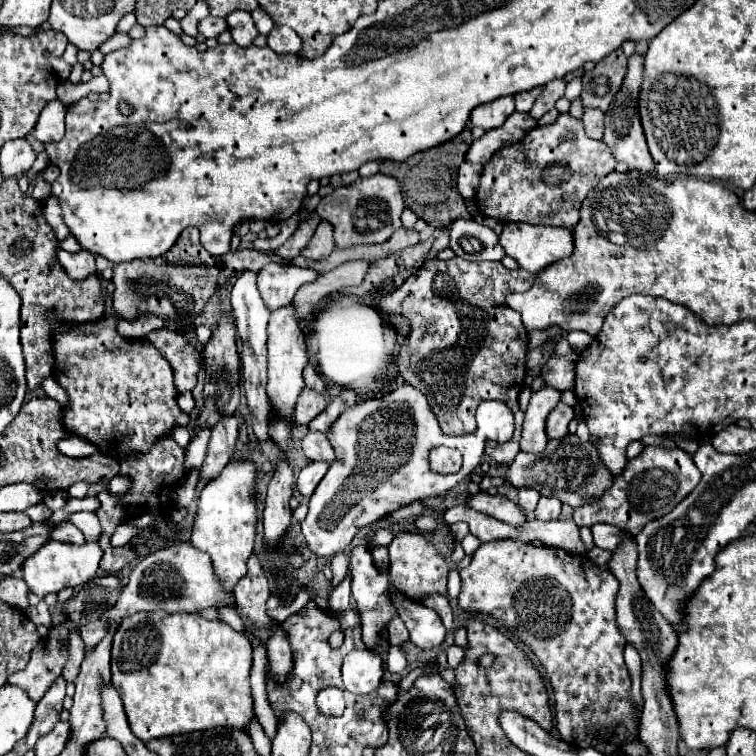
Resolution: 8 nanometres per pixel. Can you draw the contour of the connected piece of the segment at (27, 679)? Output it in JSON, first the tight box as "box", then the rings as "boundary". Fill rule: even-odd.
{"box":[8,625,66,701],"boundary":[[[54,625],[48,637],[44,637],[34,649],[34,655],[26,669],[10,675],[8,683],[24,689],[34,701],[42,699],[42,695],[50,689],[50,683],[60,677],[62,667],[66,663],[66,653],[58,649],[60,637],[66,637],[66,631],[60,625]]]}

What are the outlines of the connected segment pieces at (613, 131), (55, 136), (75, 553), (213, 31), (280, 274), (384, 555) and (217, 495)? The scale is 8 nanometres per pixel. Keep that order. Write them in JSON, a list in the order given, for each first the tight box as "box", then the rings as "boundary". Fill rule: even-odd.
[{"box":[602,53,654,173],"boundary":[[[634,53],[628,57],[628,73],[626,73],[618,93],[614,95],[614,101],[610,103],[610,107],[606,111],[606,131],[604,131],[602,141],[610,147],[612,155],[618,161],[628,163],[630,169],[638,169],[642,173],[654,173],[654,161],[648,151],[644,129],[640,123],[640,113],[638,113],[638,93],[640,93],[642,77],[644,77],[644,55]]]},{"box":[32,99,66,143],"boundary":[[[58,99],[50,101],[42,109],[32,135],[42,143],[60,141],[64,137],[64,115],[66,115],[66,105],[62,105]]]},{"box":[24,541,102,597],"boundary":[[[48,541],[44,543],[30,559],[24,563],[24,581],[36,593],[38,597],[44,597],[48,593],[58,593],[66,587],[80,587],[86,585],[90,579],[96,577],[98,573],[98,563],[102,559],[102,549],[98,543],[58,543],[58,541]]]},{"box":[198,17,226,37],"boundary":[[[206,17],[198,23],[198,31],[204,35],[204,37],[218,37],[224,29],[226,29],[226,21],[224,19],[214,19],[214,17]]]},{"box":[258,263,320,311],"boundary":[[[268,263],[258,271],[258,289],[264,299],[264,303],[270,307],[270,311],[276,311],[278,307],[288,305],[296,291],[312,283],[320,273],[314,269],[300,269],[300,267],[286,267],[280,263]]]},{"box":[372,545,388,569],"boundary":[[[382,545],[372,547],[372,557],[374,557],[374,563],[376,563],[380,569],[388,567],[388,547],[382,547]]]},{"box":[192,459,258,589],"boundary":[[[250,459],[232,461],[230,467],[226,467],[226,471],[222,471],[214,483],[208,483],[198,497],[198,515],[192,529],[192,545],[204,553],[210,553],[214,571],[226,589],[234,589],[238,579],[246,575],[246,561],[254,549],[258,525],[256,475],[256,463]]]}]

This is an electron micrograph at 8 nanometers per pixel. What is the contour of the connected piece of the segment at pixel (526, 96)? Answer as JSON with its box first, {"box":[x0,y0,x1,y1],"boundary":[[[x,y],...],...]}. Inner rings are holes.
{"box":[514,87,542,111],"boundary":[[[538,87],[538,89],[534,89],[534,91],[526,91],[526,93],[518,93],[518,95],[514,95],[514,99],[516,99],[516,109],[518,111],[530,111],[530,107],[534,105],[534,101],[536,101],[536,97],[542,93],[542,87]]]}

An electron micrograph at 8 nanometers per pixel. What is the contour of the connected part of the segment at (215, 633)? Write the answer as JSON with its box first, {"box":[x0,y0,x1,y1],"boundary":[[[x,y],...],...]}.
{"box":[112,611,254,743],"boundary":[[[164,611],[136,613],[136,615],[130,615],[130,617],[122,619],[122,623],[118,627],[118,633],[114,635],[114,647],[112,647],[112,685],[120,693],[120,697],[124,701],[124,709],[126,709],[132,733],[140,741],[148,743],[150,739],[156,739],[156,737],[166,737],[166,735],[186,733],[186,731],[202,731],[202,729],[210,729],[210,727],[246,727],[250,723],[252,707],[254,707],[250,685],[248,685],[250,663],[252,663],[250,639],[244,633],[234,631],[230,625],[226,625],[222,621],[210,621],[210,619],[204,619],[202,615],[192,615],[192,613],[164,613]]]}

